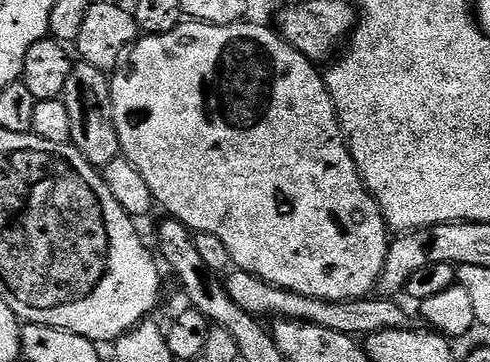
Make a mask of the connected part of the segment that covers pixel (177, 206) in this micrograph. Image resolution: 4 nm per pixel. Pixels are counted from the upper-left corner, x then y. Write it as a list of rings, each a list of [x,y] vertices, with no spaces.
[[[182,21],[171,33],[138,38],[127,55],[129,68],[126,71],[118,70],[109,85],[115,129],[121,142],[121,155],[131,165],[135,165],[139,173],[143,173],[143,181],[151,185],[154,200],[160,206],[162,203],[172,218],[194,233],[202,231],[219,237],[219,241],[227,245],[227,253],[231,253],[231,261],[236,270],[251,273],[276,287],[291,289],[295,293],[303,293],[307,297],[323,301],[351,301],[372,296],[380,284],[383,265],[387,261],[391,231],[385,222],[381,206],[365,188],[365,182],[351,157],[329,87],[325,84],[322,72],[317,72],[320,70],[310,59],[303,57],[299,49],[281,38],[272,26],[260,27],[257,23],[249,22],[216,27],[210,23]]]

